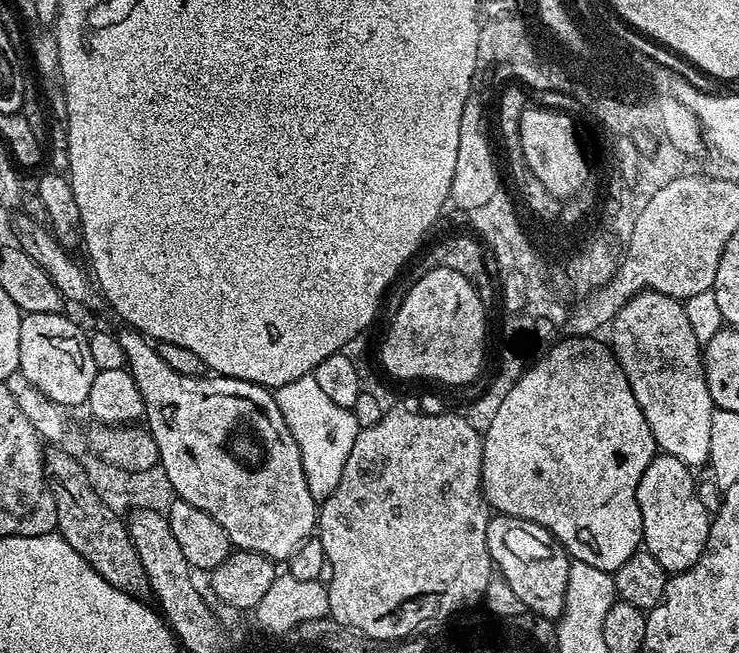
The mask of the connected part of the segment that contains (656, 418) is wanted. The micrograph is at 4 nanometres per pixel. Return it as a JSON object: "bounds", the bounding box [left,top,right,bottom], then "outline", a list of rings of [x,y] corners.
{"bounds":[610,291,714,470],"outline":[[[640,291],[618,311],[611,322],[610,332],[612,354],[626,374],[630,390],[634,390],[634,398],[638,398],[638,406],[646,418],[646,426],[650,426],[650,434],[654,434],[657,449],[665,456],[678,458],[678,462],[687,468],[699,470],[705,467],[710,454],[710,422],[714,405],[704,377],[702,346],[698,338],[694,338],[694,329],[686,318],[683,303],[666,294]]]}

